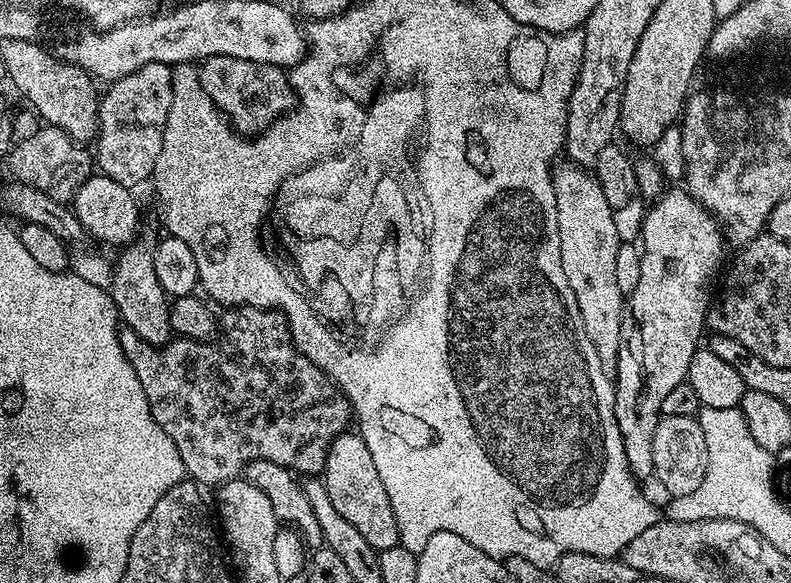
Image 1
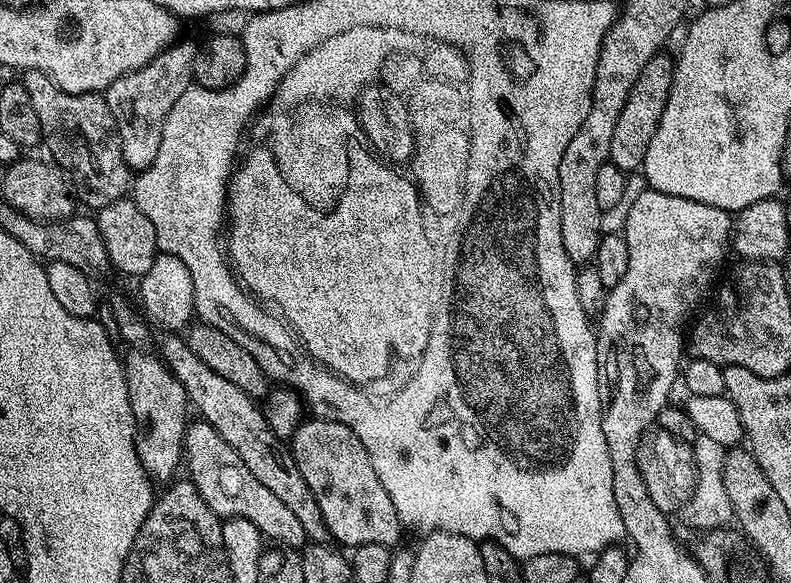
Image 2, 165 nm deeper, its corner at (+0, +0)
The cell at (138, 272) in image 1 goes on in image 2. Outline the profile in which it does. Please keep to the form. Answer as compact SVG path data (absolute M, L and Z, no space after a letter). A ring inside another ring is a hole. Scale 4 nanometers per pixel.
M132 348L129 353L128 357L123 357L122 363L124 393L130 394L130 410L136 423L135 451L153 481L168 482L173 479L172 471L182 464L184 429L190 413L188 395L168 365L151 351Z

